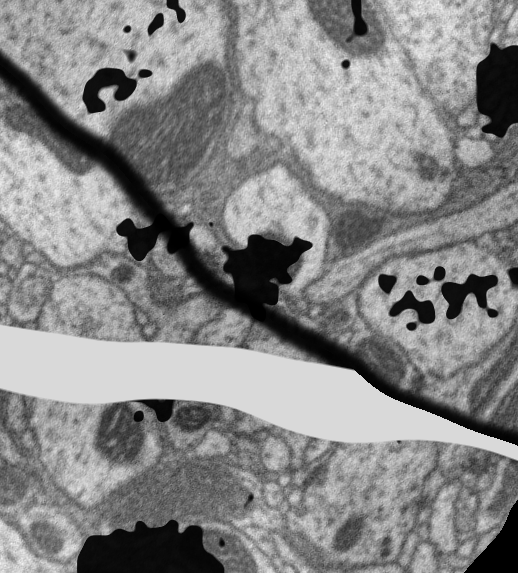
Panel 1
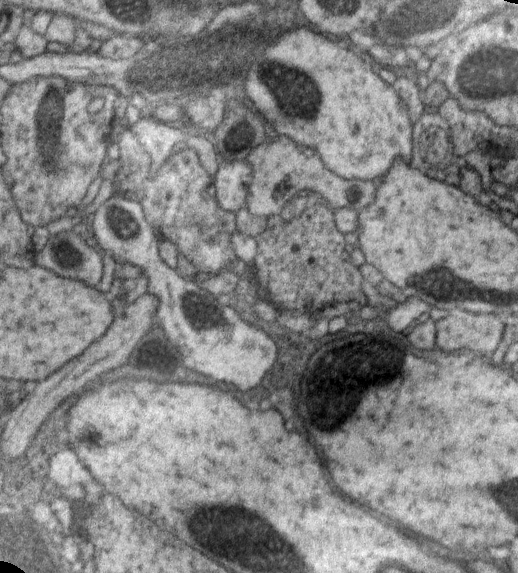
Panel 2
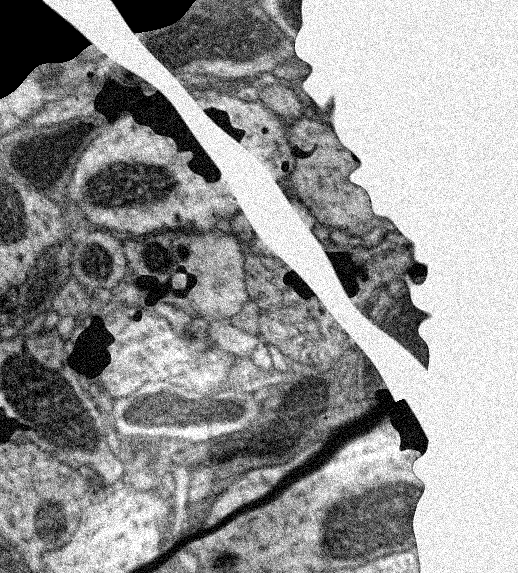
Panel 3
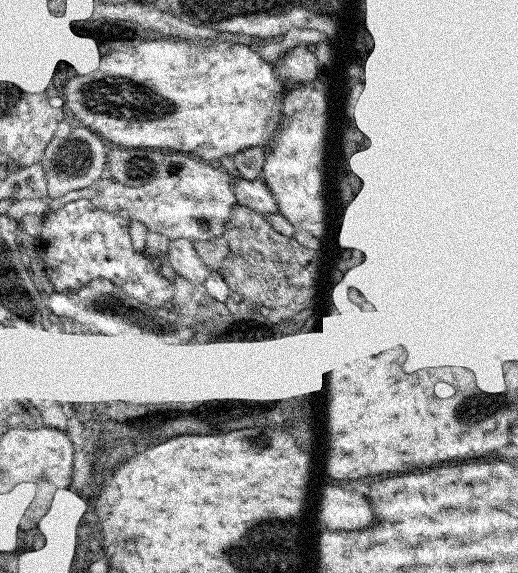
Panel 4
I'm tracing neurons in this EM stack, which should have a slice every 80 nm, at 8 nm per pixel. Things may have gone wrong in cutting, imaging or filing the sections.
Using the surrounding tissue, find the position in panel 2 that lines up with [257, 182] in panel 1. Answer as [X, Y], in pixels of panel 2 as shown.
[260, 378]

